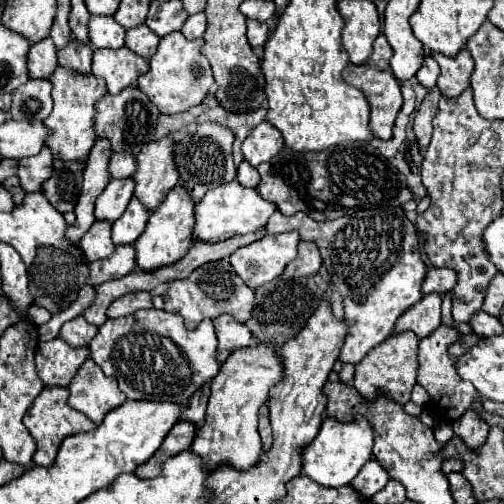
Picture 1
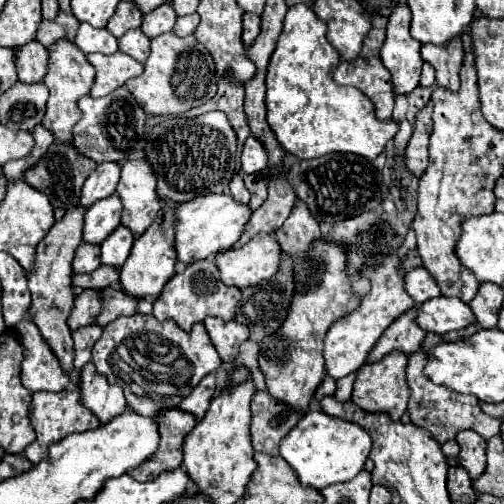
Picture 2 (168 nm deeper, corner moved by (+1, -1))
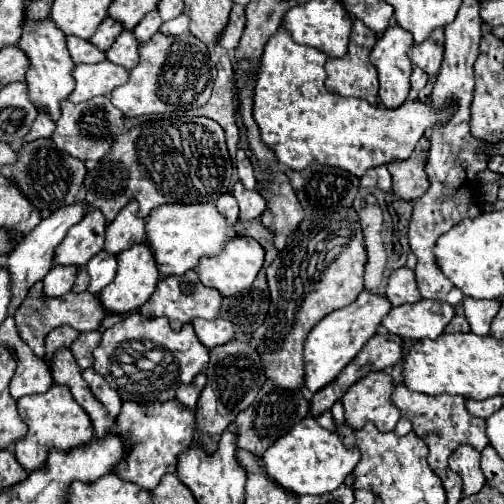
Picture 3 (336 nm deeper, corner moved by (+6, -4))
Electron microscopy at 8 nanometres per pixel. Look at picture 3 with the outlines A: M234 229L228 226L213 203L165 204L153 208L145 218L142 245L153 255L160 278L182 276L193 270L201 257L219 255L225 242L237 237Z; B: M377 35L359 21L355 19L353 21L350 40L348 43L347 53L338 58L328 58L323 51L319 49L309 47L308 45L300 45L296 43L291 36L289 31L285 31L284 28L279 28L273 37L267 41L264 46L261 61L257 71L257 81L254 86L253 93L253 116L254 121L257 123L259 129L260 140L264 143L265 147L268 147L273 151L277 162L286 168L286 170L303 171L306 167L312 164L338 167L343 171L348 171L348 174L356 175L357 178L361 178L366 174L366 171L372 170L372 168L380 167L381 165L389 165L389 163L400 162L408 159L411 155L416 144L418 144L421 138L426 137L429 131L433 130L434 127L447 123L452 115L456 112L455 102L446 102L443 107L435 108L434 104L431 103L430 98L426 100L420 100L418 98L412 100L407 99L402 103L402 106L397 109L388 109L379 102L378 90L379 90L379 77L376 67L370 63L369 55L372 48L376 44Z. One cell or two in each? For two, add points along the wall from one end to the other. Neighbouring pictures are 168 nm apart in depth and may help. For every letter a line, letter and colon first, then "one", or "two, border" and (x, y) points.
A: one
B: two, border (329, 58), (324, 63), (327, 75), (324, 83), (330, 91), (379, 103)

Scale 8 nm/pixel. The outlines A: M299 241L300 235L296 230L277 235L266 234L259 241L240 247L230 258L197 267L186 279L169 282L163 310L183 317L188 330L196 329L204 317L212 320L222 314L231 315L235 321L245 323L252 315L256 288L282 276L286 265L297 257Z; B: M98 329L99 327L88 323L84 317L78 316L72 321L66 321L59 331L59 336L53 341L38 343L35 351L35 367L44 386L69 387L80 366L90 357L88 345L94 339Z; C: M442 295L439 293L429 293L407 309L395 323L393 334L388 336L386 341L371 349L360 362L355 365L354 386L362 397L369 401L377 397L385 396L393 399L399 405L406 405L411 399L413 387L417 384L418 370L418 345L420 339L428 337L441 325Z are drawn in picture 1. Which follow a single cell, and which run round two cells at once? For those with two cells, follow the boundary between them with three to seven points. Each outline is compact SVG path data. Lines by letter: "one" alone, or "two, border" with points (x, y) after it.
A: two, border (229, 258), (228, 261), (231, 268), (254, 290)
B: two, border (58, 336), (74, 348), (87, 348)
C: two, border (393, 334), (411, 331), (419, 339)

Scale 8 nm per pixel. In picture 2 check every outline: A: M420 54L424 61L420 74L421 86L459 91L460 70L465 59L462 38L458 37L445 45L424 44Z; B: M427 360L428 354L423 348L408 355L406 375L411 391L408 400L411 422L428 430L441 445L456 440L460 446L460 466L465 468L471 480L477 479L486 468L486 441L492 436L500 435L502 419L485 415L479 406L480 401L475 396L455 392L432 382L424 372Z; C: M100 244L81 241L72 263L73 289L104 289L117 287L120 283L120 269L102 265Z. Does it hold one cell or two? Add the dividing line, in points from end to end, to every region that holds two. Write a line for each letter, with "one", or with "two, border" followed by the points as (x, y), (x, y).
A: two, border (424, 62), (426, 61), (434, 69), (435, 85)
B: two, border (454, 439), (461, 429), (470, 428), (474, 429), (486, 440)
C: two, border (101, 265), (90, 272), (75, 273), (73, 275)

